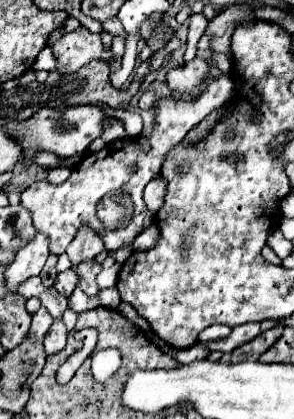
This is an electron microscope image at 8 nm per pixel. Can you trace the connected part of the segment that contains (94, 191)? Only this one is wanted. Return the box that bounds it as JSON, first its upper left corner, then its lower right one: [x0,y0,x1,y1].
[20,73,236,255]

